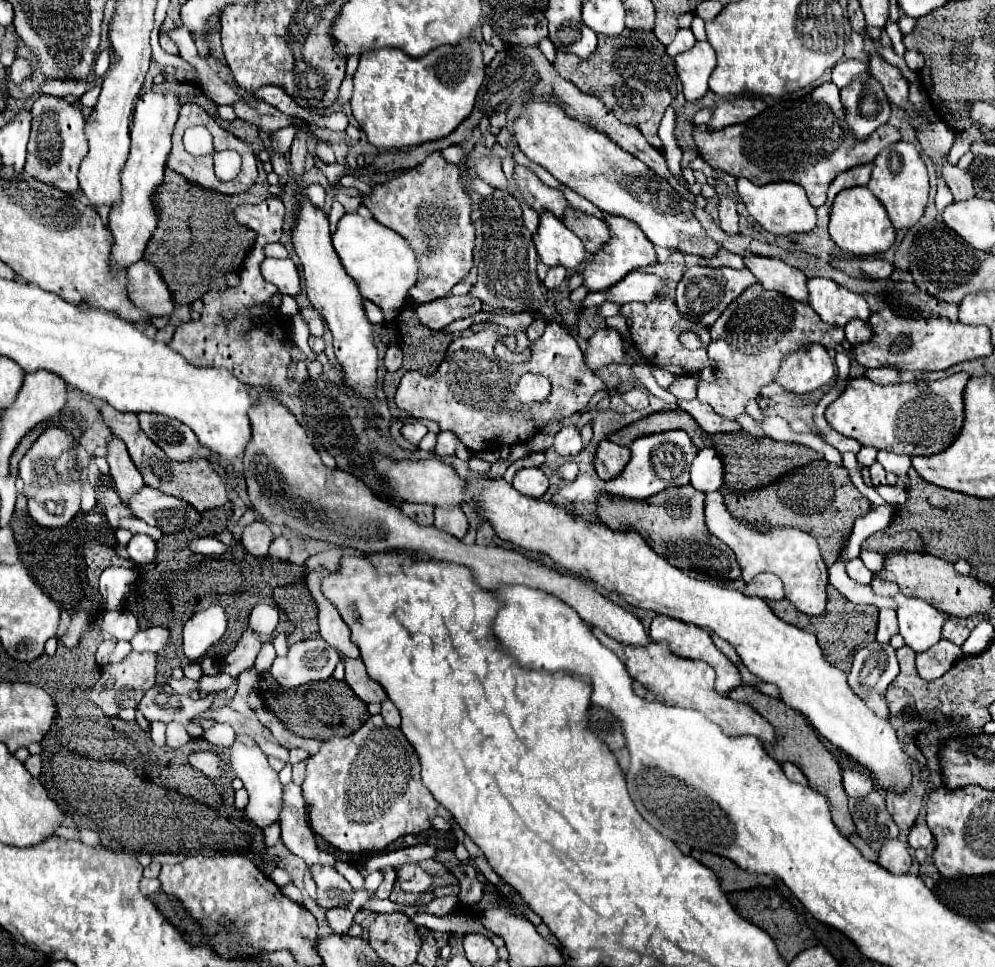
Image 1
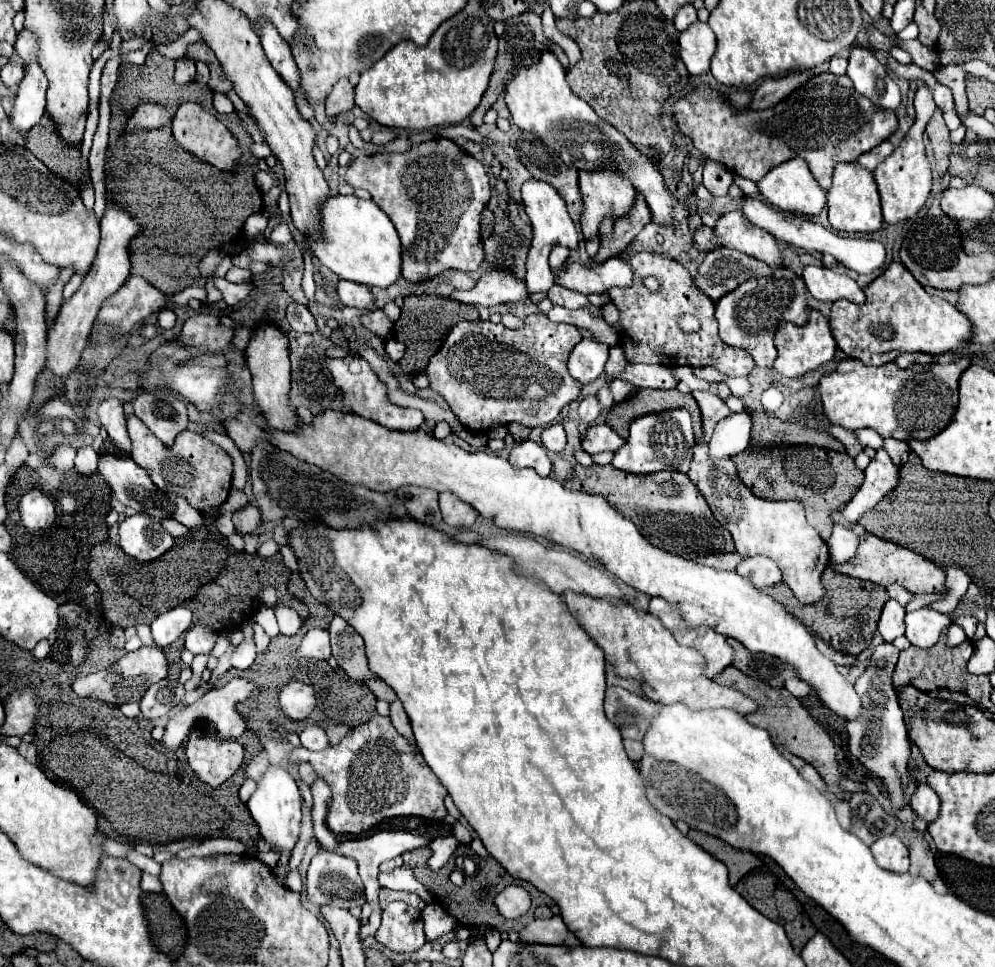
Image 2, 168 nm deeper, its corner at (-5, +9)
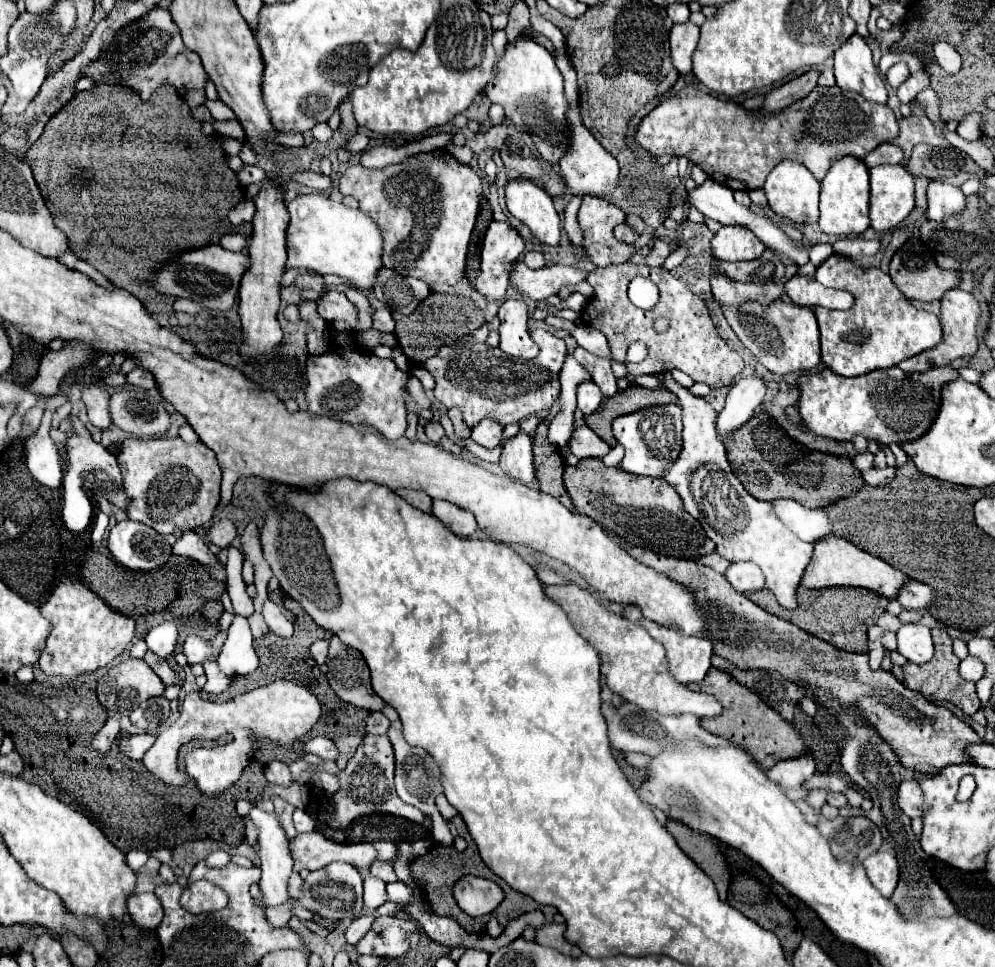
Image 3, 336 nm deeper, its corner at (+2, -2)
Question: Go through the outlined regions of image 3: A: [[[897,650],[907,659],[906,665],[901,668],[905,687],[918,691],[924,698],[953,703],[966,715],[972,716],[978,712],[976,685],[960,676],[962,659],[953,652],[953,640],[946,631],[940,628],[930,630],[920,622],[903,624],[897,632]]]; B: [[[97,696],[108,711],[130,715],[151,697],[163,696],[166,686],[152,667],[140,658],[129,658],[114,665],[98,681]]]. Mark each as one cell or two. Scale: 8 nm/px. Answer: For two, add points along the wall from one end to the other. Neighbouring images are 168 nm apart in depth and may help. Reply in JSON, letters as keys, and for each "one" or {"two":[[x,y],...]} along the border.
{"A":{"two":[[931,630],[933,655],[925,663],[907,662]]},"B":"one"}

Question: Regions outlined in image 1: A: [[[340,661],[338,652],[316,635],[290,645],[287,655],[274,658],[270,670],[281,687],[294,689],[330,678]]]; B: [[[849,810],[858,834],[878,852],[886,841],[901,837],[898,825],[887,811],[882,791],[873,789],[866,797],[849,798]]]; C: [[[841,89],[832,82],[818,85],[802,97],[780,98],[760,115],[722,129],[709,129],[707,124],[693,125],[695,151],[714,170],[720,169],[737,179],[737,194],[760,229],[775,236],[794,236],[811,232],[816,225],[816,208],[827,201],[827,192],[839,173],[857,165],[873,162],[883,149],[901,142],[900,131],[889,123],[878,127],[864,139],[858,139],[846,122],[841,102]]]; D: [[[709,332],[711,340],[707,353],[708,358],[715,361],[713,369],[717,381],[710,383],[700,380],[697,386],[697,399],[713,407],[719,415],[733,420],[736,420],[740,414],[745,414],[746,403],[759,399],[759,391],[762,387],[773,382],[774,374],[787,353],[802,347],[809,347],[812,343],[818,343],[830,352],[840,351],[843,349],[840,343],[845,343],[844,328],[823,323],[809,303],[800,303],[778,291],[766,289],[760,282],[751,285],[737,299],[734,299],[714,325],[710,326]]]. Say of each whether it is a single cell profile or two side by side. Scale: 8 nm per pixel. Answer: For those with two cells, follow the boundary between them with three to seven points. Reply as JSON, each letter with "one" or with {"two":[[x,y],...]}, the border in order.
{"A":"one","B":"one","C":{"two":[[738,178],[747,178],[758,185],[779,180],[797,182],[815,208]]},"D":"one"}

